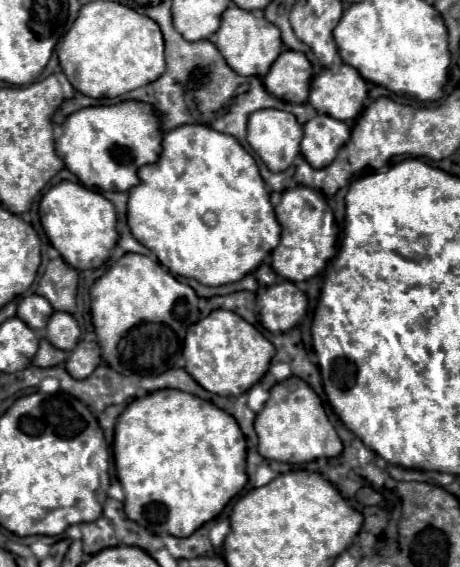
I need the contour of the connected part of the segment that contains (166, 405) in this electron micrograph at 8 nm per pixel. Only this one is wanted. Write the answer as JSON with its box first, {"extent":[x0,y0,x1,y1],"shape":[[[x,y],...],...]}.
{"extent":[114,390,248,538],"shape":[[[156,390],[156,392],[150,392],[146,394],[144,398],[136,398],[128,404],[128,408],[120,414],[118,418],[118,424],[116,424],[116,430],[114,430],[114,462],[116,462],[116,474],[118,474],[118,480],[124,488],[124,494],[126,494],[126,500],[124,500],[124,510],[126,510],[126,516],[130,520],[134,520],[136,524],[140,524],[142,528],[150,530],[152,534],[170,534],[170,536],[176,536],[176,538],[186,538],[190,534],[194,534],[202,524],[214,520],[222,508],[246,486],[248,482],[248,476],[246,476],[246,438],[240,430],[240,426],[236,424],[236,420],[226,414],[224,410],[220,410],[218,406],[214,406],[212,402],[208,400],[202,400],[194,394],[188,394],[188,392],[182,392],[182,390]]]}

